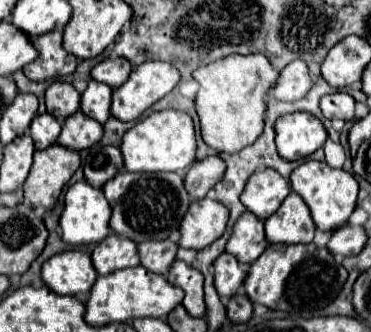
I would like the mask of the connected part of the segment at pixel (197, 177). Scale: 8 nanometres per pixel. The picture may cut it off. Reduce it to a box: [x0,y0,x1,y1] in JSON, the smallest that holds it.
[183,155,225,199]

